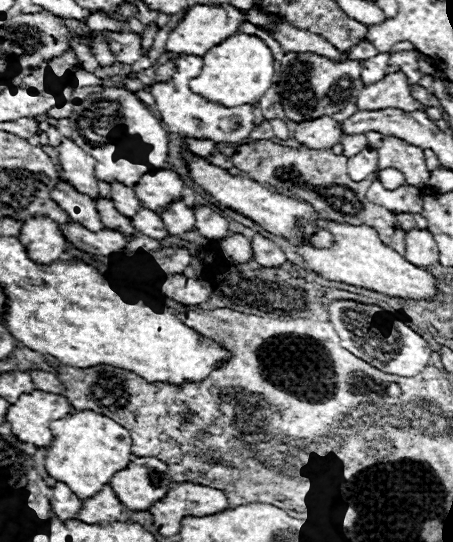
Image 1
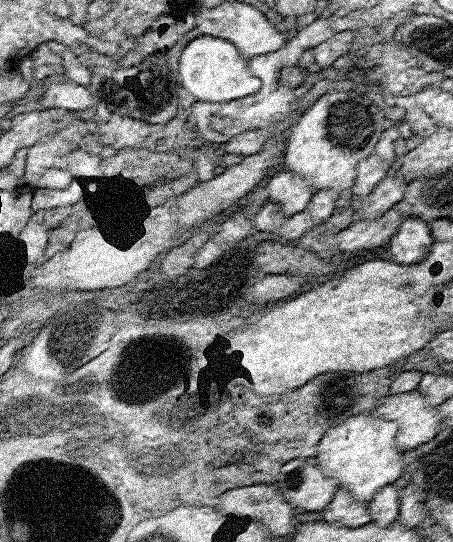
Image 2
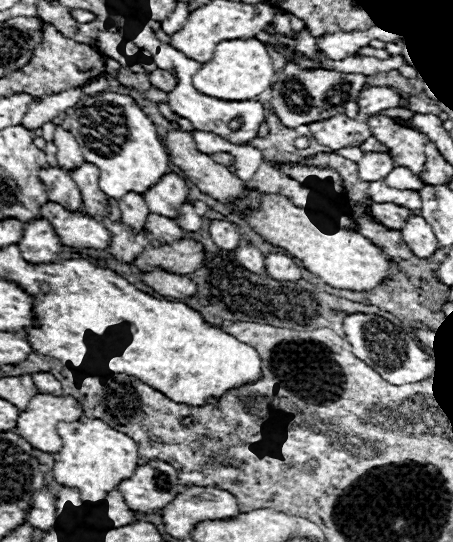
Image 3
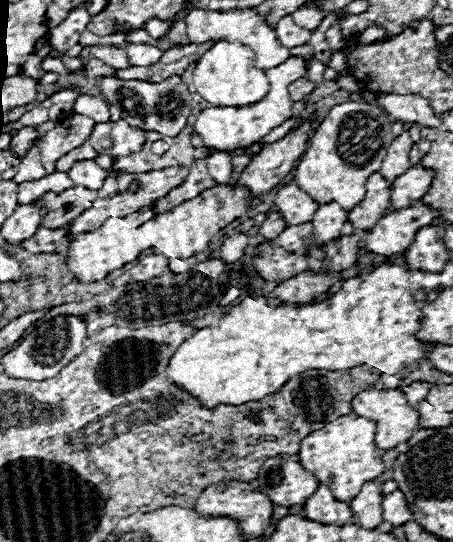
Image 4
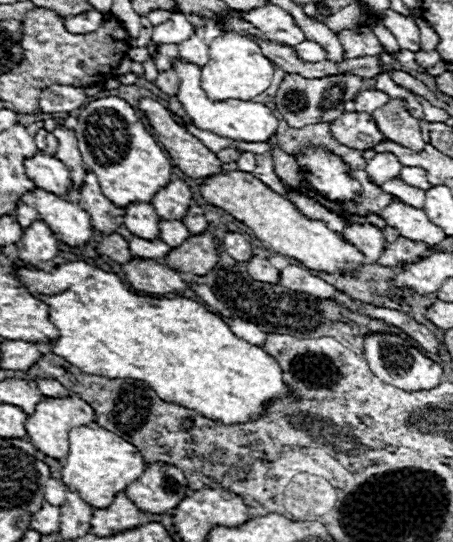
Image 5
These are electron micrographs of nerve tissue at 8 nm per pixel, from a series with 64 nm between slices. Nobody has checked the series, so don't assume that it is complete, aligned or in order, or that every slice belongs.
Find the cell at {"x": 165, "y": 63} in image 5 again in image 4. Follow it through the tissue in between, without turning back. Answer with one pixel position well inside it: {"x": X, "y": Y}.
{"x": 306, "y": 52}

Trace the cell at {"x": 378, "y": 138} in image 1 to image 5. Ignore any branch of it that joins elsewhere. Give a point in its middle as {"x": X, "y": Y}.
{"x": 397, "y": 126}

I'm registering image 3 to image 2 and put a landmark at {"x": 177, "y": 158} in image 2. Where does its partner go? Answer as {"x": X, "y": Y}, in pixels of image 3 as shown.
{"x": 275, "y": 158}

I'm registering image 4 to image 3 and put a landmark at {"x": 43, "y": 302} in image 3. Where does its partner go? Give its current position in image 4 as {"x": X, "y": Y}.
{"x": 422, "y": 309}

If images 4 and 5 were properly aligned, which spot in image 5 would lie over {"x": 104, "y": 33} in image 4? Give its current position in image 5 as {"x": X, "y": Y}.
{"x": 361, "y": 26}

